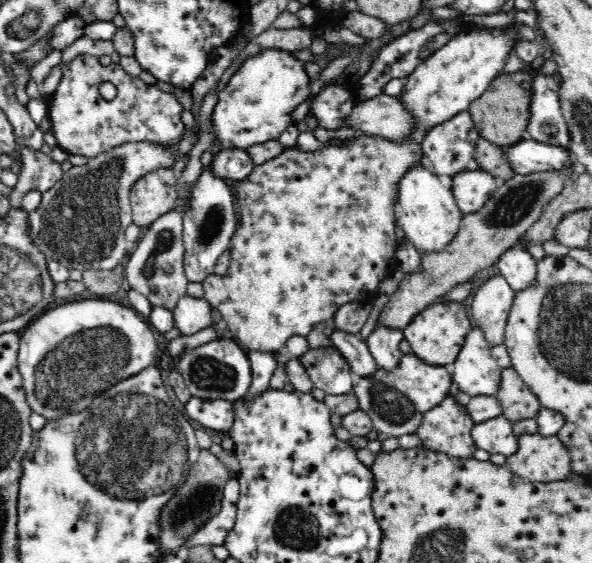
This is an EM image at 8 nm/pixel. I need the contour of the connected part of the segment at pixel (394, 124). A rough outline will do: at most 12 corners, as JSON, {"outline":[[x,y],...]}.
{"outline":[[383,93],[356,101],[341,127],[403,142],[415,117]]}

